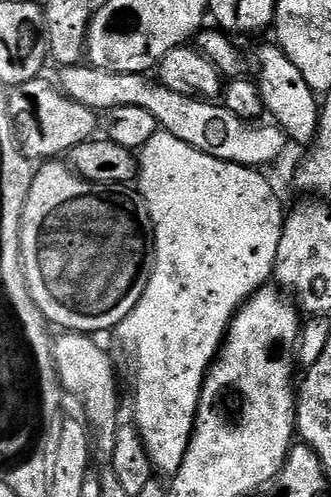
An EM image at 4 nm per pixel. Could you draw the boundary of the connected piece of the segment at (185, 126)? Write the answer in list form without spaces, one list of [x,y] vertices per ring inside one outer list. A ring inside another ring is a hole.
[[[88,64],[62,66],[59,73],[61,75],[55,78],[56,85],[71,100],[98,112],[115,108],[143,108],[146,112],[151,112],[151,116],[155,116],[160,129],[183,140],[183,144],[191,144],[191,148],[224,162],[266,168],[287,147],[285,131],[280,126],[261,126],[256,121],[241,119],[224,104],[171,92],[171,88],[162,86],[160,81],[144,74],[120,74]]]

